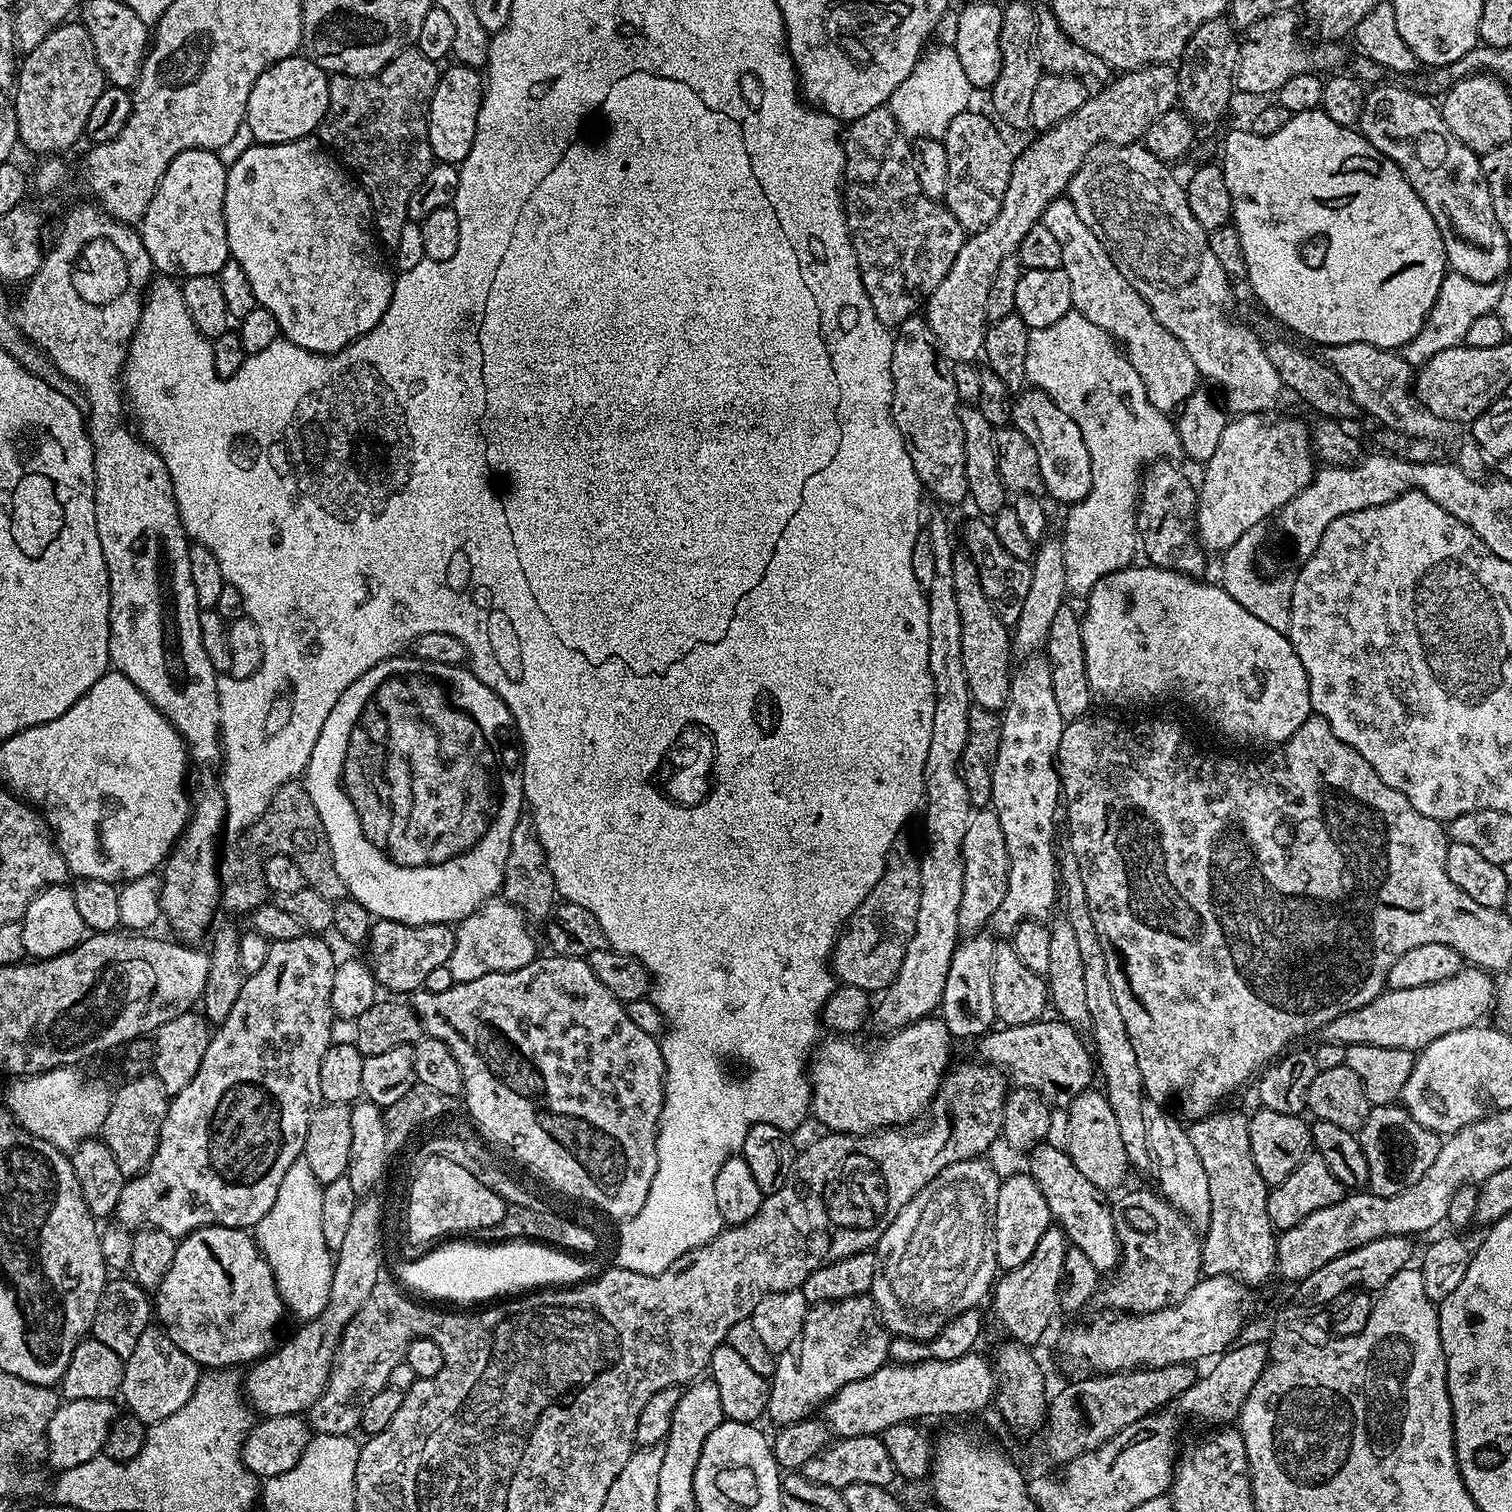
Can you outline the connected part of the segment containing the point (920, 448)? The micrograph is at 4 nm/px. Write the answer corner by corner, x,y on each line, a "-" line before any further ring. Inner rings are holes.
917,314
906,318
895,329
892,337
892,417
898,430
904,435
904,445
914,462
923,491
937,496
944,504
960,504
968,500
966,482
966,446
962,434
960,408
954,390
954,378
947,367
940,365
941,353
930,330
927,319

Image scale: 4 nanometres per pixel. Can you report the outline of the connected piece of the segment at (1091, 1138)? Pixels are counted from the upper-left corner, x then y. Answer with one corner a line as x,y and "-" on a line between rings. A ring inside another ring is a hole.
1089,1090
1078,1094
1066,1106
1068,1121
1070,1122
1070,1134
1068,1135
1067,1154
1078,1166
1078,1170
1089,1182
1094,1182
1094,1186
1111,1190
1116,1188
1124,1180
1124,1175
1130,1172
1130,1165
1126,1158
1126,1146
1122,1146
1122,1133
1118,1131
1118,1122
1114,1118
1114,1110
1110,1110
1108,1097
1100,1090

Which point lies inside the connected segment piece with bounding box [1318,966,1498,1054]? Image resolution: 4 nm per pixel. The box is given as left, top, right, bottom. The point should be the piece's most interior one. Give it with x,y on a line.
1409,1020

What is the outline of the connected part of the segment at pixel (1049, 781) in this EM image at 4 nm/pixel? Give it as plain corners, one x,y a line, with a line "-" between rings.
1033,654
1021,664
1024,665
1021,668
1019,665
1012,675
1008,705
1002,709
1002,738
998,742
998,754
992,763
990,808
1002,825
1002,834
1006,834
1006,850
1010,858
1006,898
1002,898
1002,906
994,910
990,921
991,931
1000,938
1011,937
1018,930
1018,926
1027,920
1047,921
1048,911
1058,904
1058,854
1056,850
1052,850
1052,838
1056,830
1056,808
1058,812
1062,804
1060,776
1056,772
1056,751
1058,742
1062,742
1066,721
1058,711
1058,702
1054,699
1054,682
1050,682
1050,662
1047,655

